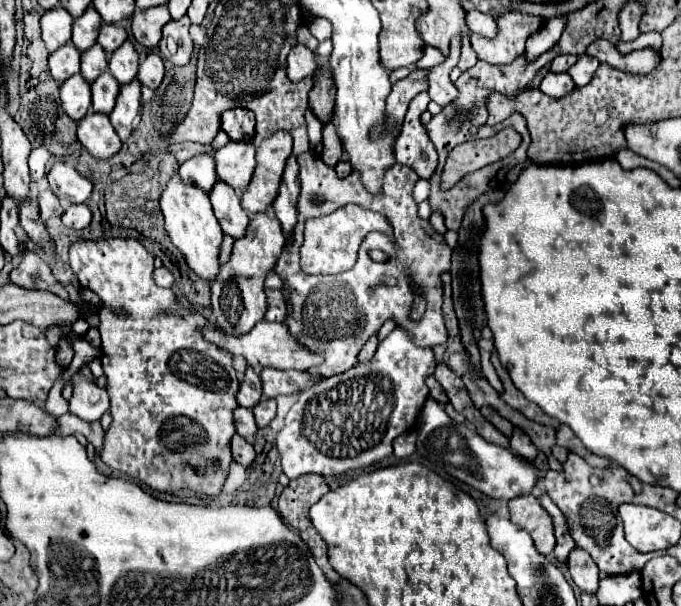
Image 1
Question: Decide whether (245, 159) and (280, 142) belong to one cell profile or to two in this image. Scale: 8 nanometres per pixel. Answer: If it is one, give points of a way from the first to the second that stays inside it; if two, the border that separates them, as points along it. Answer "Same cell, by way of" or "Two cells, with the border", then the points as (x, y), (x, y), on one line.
Two cells, with the border (239, 193), (244, 192), (244, 190), (248, 188), (249, 183), (251, 183), (252, 181), (253, 173), (256, 167), (257, 143)

